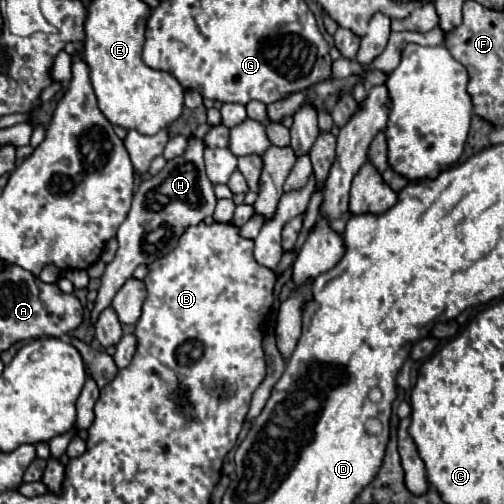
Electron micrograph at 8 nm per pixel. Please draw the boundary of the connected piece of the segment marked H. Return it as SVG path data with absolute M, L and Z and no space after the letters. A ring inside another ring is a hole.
M189 135L185 153L181 157L175 157L173 161L167 161L167 165L161 169L161 173L145 179L139 185L139 189L133 197L131 211L117 231L117 241L119 241L117 255L107 265L107 269L101 277L101 289L99 289L99 295L95 301L93 321L97 319L99 311L103 311L105 307L111 305L113 295L133 275L137 265L141 265L141 263L149 265L149 263L165 257L165 253L171 253L177 247L181 233L185 233L185 229L189 225L199 225L207 217L213 215L217 197L213 193L213 183L205 177L203 149L205 149L203 139ZM155 229L171 231L171 233L157 233Z

